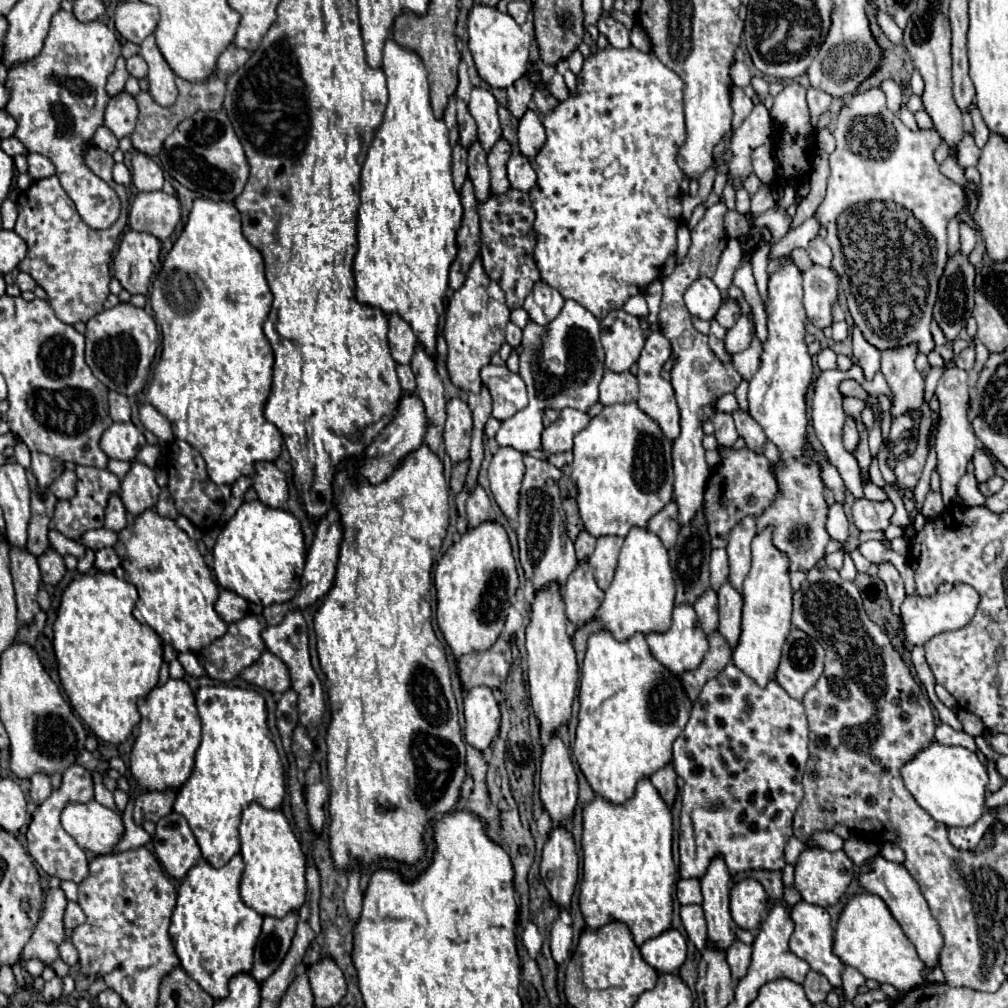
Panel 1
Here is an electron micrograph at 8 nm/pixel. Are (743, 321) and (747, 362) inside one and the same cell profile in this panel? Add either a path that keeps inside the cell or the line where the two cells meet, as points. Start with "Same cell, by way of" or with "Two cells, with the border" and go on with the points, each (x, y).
Two cells, with the border (731, 357), (735, 356), (736, 354), (739, 354), (740, 352), (744, 352), (744, 350), (747, 350), (750, 347), (753, 335), (755, 335)

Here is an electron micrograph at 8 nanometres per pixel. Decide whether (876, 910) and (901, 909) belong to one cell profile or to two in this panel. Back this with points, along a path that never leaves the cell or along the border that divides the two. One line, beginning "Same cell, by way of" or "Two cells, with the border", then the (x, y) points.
Two cells, with the border (866, 891), (880, 896), (886, 903), (886, 906), (890, 909), (892, 916), (900, 925), (908, 940), (916, 947), (920, 960), (924, 962), (925, 974)

